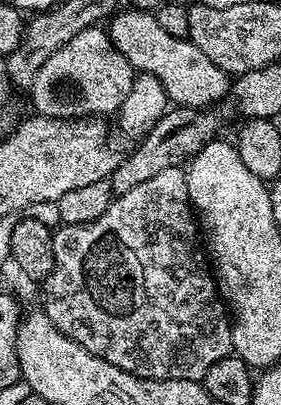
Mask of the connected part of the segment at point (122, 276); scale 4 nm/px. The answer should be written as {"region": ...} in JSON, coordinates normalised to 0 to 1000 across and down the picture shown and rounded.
{"region":[[[641,412],[577,420],[452,479],[413,486],[388,516],[352,538],[306,553],[235,553],[206,560],[189,578],[189,615],[196,617],[196,657],[189,672],[160,694],[160,783],[210,812],[224,827],[246,830],[281,854],[306,859],[324,874],[395,894],[395,904],[423,904],[466,923],[509,931],[512,938],[694,938],[712,941],[733,914],[765,904],[779,884],[829,869],[829,802],[808,753],[783,721],[747,654],[737,649],[733,625],[722,620],[719,595],[708,590],[708,553],[694,541],[694,516],[673,501],[673,472],[658,447],[658,425]]]}

